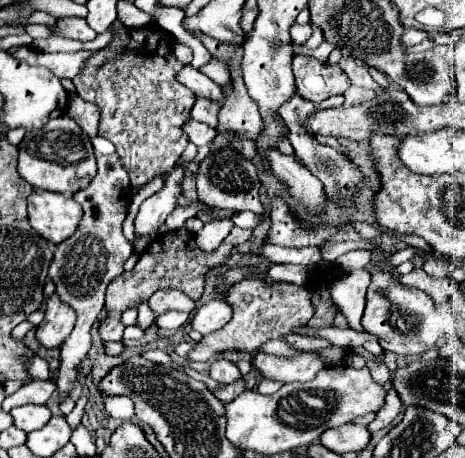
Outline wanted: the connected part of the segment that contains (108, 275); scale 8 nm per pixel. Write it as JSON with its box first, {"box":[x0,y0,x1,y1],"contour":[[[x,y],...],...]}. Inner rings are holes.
{"box":[49,156,133,404],"contour":[[[97,156],[95,178],[87,188],[73,194],[73,200],[83,208],[81,224],[71,238],[57,244],[53,262],[49,266],[49,280],[55,284],[55,294],[61,298],[61,302],[69,304],[77,312],[77,324],[61,346],[61,368],[57,376],[59,404],[69,398],[79,380],[81,364],[87,360],[87,352],[91,348],[91,326],[97,322],[105,306],[105,290],[117,276],[123,274],[123,264],[133,254],[133,248],[123,234],[123,220],[127,218],[131,204],[131,196],[125,196],[127,192],[129,176],[119,162],[119,156]]]}

